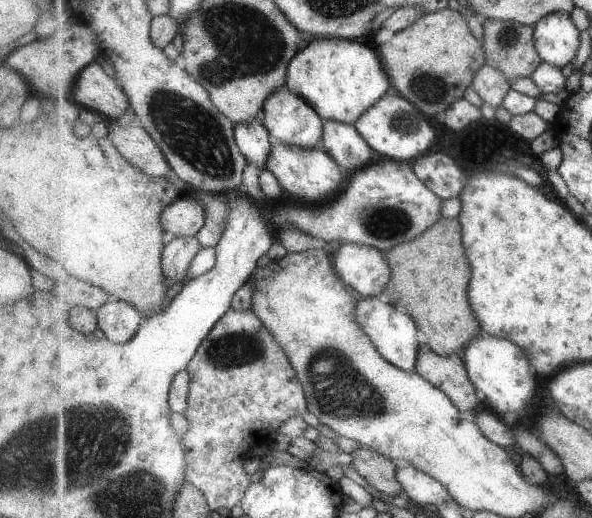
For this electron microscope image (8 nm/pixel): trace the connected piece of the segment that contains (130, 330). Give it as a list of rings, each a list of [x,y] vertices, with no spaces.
[[[108,301],[97,310],[99,331],[116,344],[131,341],[143,325],[143,314],[124,301]]]

